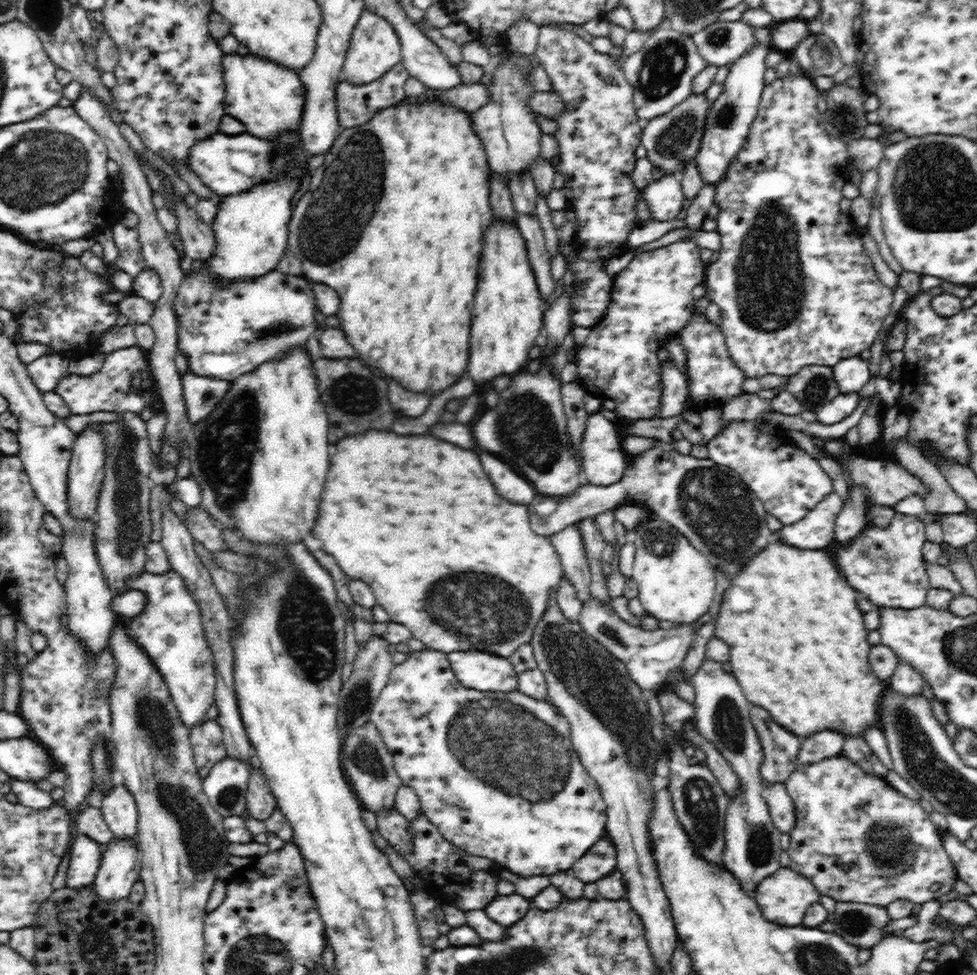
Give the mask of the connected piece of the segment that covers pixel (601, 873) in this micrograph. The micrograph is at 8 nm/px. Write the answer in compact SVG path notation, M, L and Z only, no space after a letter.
M608 836L600 839L596 846L590 848L576 864L574 872L576 876L588 884L596 882L616 870L616 847L609 842Z

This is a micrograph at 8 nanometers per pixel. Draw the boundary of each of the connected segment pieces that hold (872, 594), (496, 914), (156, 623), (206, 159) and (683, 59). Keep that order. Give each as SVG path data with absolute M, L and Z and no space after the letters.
M896 512L896 518L892 520L890 528L868 528L862 530L858 536L853 537L848 544L839 544L838 550L834 552L833 563L837 565L844 580L854 590L862 592L872 604L886 608L920 608L927 604L926 596L932 589L929 576L924 567L922 546L927 541L924 522L916 516L910 516Z
M514 893L509 896L497 896L485 909L486 915L494 922L509 927L522 919L533 906L530 900Z
M170 568L168 572L154 573L144 572L134 573L128 578L128 586L137 591L144 592L145 606L144 612L138 616L132 616L125 620L128 638L136 643L148 658L152 659L152 664L160 671L166 686L169 689L172 701L179 712L183 724L188 729L194 728L205 720L208 708L215 703L216 671L214 656L211 653L210 644L207 644L206 632L203 631L203 613L200 612L199 604L191 596L190 589L183 581L175 569Z
M216 134L192 146L188 155L188 164L189 169L195 172L210 190L225 197L239 195L252 188L254 184L282 176L278 174L272 156L274 156L274 146L268 140L250 134L240 134L240 136Z
M671 28L656 29L636 54L627 56L622 62L624 77L633 89L636 116L647 122L670 112L676 104L692 95L694 76L708 65L700 56L692 36Z

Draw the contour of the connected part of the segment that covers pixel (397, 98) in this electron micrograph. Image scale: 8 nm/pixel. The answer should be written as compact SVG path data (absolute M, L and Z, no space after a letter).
M398 62L378 81L366 85L350 85L350 83L346 83L347 78L342 78L336 88L336 110L341 129L354 128L354 126L364 124L377 109L388 108L389 105L398 104L405 99L404 85L409 76L407 68L404 68L402 62Z

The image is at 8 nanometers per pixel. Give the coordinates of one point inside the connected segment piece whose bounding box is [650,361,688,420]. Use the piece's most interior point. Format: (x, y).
(674, 390)

